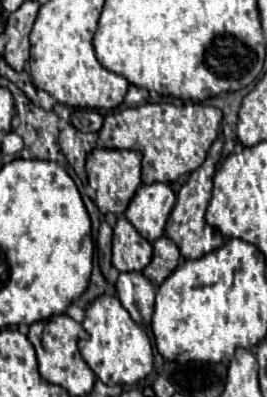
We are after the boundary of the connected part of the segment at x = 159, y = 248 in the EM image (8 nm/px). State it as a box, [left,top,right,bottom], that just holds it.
[143,235,181,287]

